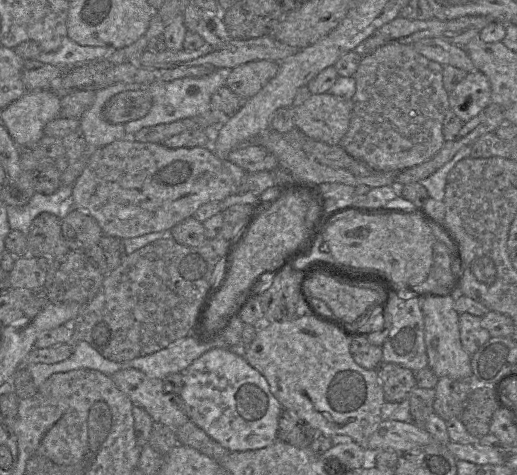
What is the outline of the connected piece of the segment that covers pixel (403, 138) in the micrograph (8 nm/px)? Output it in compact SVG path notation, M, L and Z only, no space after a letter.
M412 44L385 45L363 55L358 69L353 75L356 82L356 92L351 98L352 114L346 134L340 141L340 146L352 157L367 163L370 167L380 171L402 171L431 159L444 145L443 122L447 112L450 110L449 93L443 85L443 66L435 61L429 60L418 53Z

